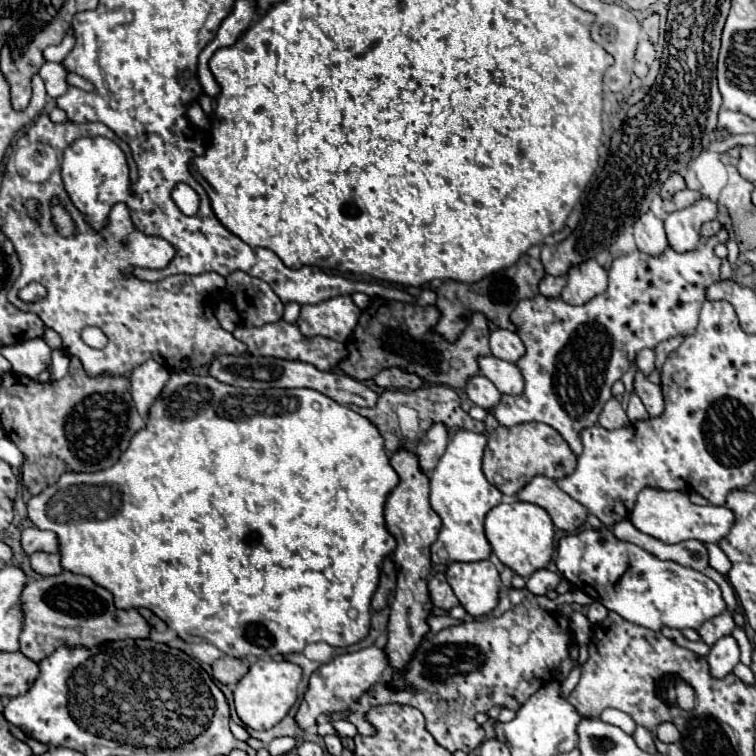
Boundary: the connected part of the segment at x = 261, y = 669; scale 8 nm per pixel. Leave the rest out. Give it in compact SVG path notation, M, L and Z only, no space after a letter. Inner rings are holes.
M274 660L254 662L248 674L236 684L234 690L234 704L240 720L254 730L268 730L276 726L296 704L300 678L302 678L302 670L292 662L274 662Z

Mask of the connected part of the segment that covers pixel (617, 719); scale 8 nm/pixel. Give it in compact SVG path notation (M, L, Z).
M614 708L604 710L604 712L600 714L600 718L602 718L604 722L608 722L608 724L614 724L614 726L622 728L626 734L632 734L634 728L636 728L634 720L632 720L628 714L624 714L624 712L620 712L620 710L614 710Z

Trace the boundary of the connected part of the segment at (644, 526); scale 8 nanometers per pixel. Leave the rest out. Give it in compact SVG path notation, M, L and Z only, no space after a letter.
M646 486L644 490L640 490L636 498L636 506L630 514L630 520L640 532L664 544L676 544L676 542L684 542L690 538L700 540L700 542L718 542L732 528L734 514L724 506L692 504L686 492L668 492L668 490L656 490L652 486Z

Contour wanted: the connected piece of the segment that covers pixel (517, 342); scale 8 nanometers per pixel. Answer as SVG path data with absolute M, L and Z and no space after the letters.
M496 328L490 334L490 350L496 358L502 358L506 362L516 362L524 354L524 344L516 332Z

